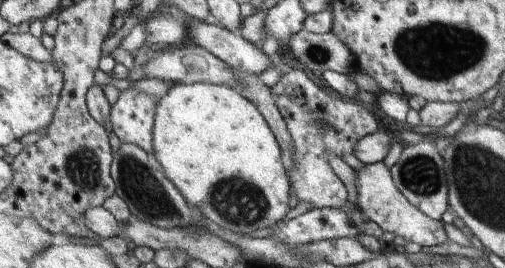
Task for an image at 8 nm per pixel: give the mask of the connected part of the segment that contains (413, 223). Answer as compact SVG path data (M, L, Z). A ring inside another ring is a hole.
M375 162L374 164L363 164L360 169L356 169L358 181L358 204L357 207L366 215L367 219L373 220L384 232L393 233L397 237L403 237L409 243L417 243L423 248L439 245L449 240L441 221L427 217L420 209L417 209L399 190L393 181L390 169L384 162Z

